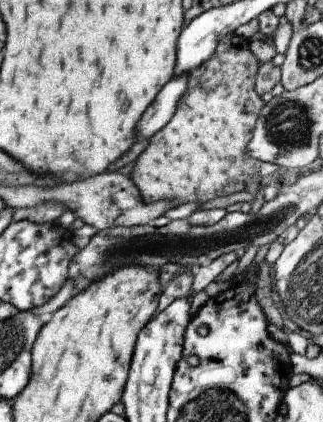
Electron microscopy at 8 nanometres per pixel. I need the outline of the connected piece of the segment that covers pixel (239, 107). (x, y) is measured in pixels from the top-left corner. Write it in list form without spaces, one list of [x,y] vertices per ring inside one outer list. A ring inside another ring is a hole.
[[[234,31],[228,38],[222,38],[212,55],[187,75],[187,86],[175,105],[172,117],[152,137],[145,150],[138,154],[129,178],[137,186],[145,204],[160,199],[177,199],[180,204],[189,201],[205,202],[215,197],[242,191],[243,183],[252,175],[272,174],[277,165],[259,162],[247,156],[245,147],[251,138],[259,111],[265,104],[254,91],[258,61],[247,49],[241,37],[236,38]]]

